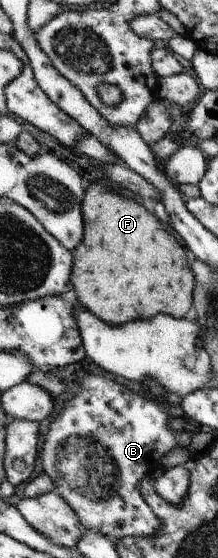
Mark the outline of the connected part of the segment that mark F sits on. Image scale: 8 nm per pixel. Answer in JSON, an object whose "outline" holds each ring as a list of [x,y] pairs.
{"outline":[[[91,183],[85,194],[85,239],[72,251],[77,259],[73,289],[79,303],[109,325],[125,325],[157,313],[185,317],[196,293],[195,273],[189,269],[185,249],[145,205],[99,185]]]}

